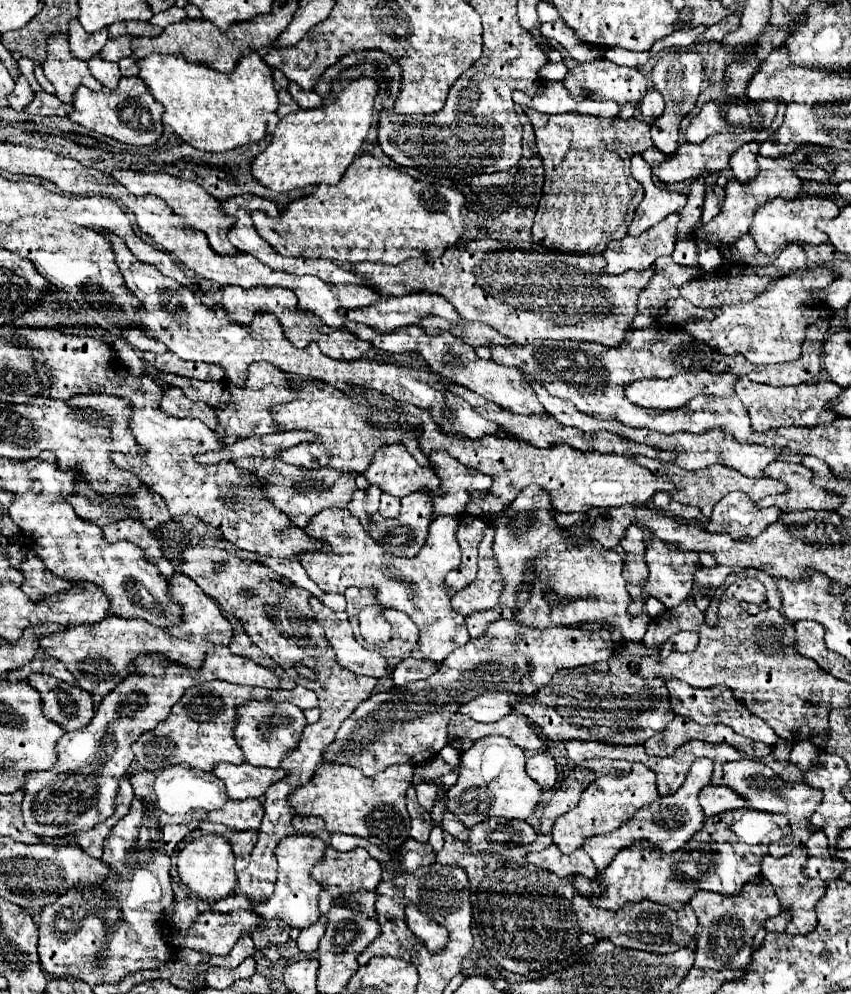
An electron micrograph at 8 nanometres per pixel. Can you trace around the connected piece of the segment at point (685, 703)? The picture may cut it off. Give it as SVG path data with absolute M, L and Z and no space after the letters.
M666 681L666 687L670 691L670 703L672 703L672 711L676 715L688 717L692 721L696 721L698 725L726 725L730 727L734 733L744 735L748 739L754 741L764 741L766 745L774 745L778 741L778 735L774 735L774 731L770 731L770 727L758 719L756 715L750 715L750 711L746 711L746 707L742 707L742 703L738 703L728 687L710 687L710 689L694 689L688 683L682 681Z

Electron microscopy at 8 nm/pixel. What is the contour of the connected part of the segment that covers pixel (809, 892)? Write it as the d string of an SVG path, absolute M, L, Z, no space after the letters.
M797 848L791 854L778 859L767 855L762 860L762 875L772 883L782 909L790 909L790 913L792 913L792 919L786 925L786 933L788 935L806 935L806 933L810 933L810 931L816 929L816 911L814 911L814 905L824 895L826 883L820 881L820 879L810 879L810 877L804 875L802 869L804 869L809 856L806 848Z

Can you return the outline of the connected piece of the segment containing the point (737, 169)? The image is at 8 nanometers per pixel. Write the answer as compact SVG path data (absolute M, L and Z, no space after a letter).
M746 143L746 147L740 147L734 153L734 159L730 159L730 169L734 171L734 177L740 183L750 183L758 175L758 143Z

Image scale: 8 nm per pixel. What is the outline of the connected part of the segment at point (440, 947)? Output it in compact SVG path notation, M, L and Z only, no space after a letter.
M408 903L404 913L406 913L408 929L426 945L430 953L440 953L446 949L448 931L444 925L434 921L430 915L422 913L416 903Z

